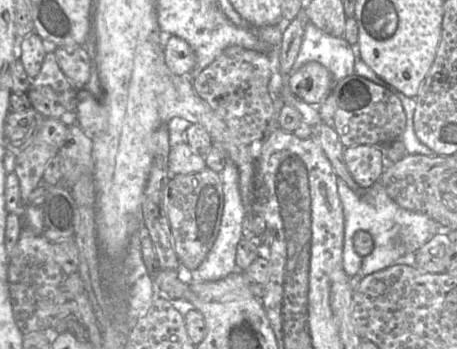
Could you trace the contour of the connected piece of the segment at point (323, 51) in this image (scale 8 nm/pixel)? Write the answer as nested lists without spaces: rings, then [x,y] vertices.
[[[308,21],[292,69],[296,71],[306,63],[316,61],[330,72],[334,81],[339,81],[354,74],[355,59],[355,47],[343,36],[330,36]]]

